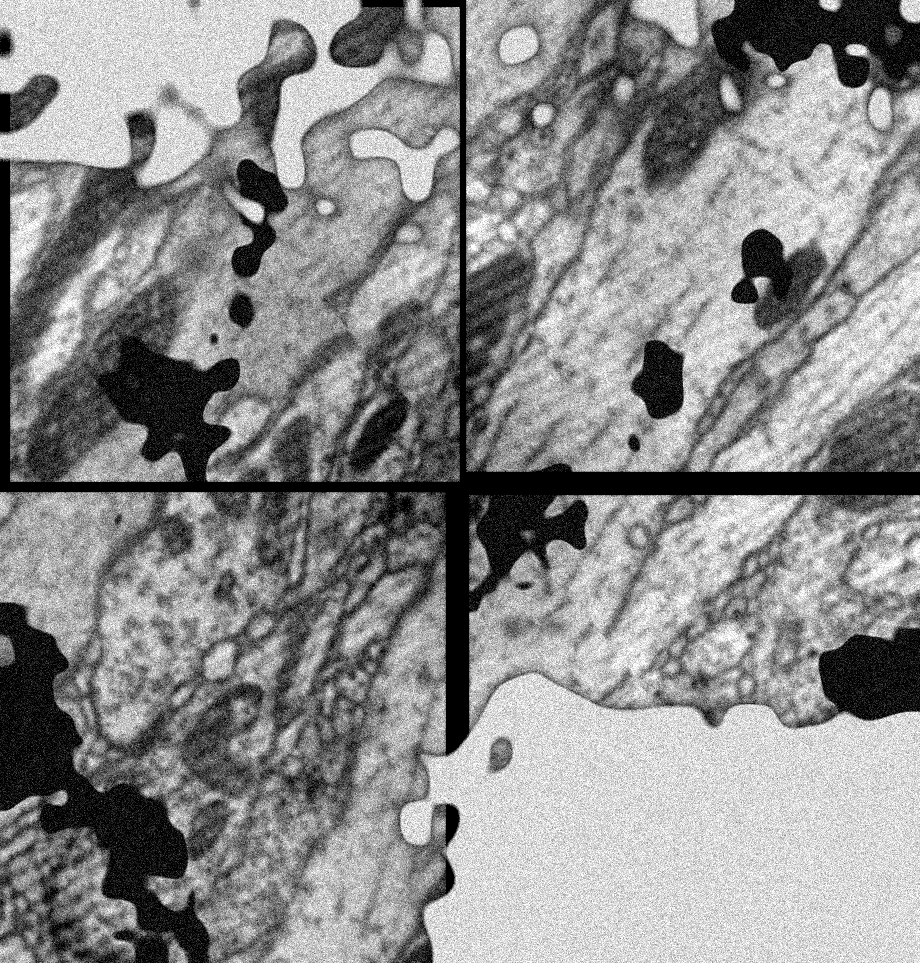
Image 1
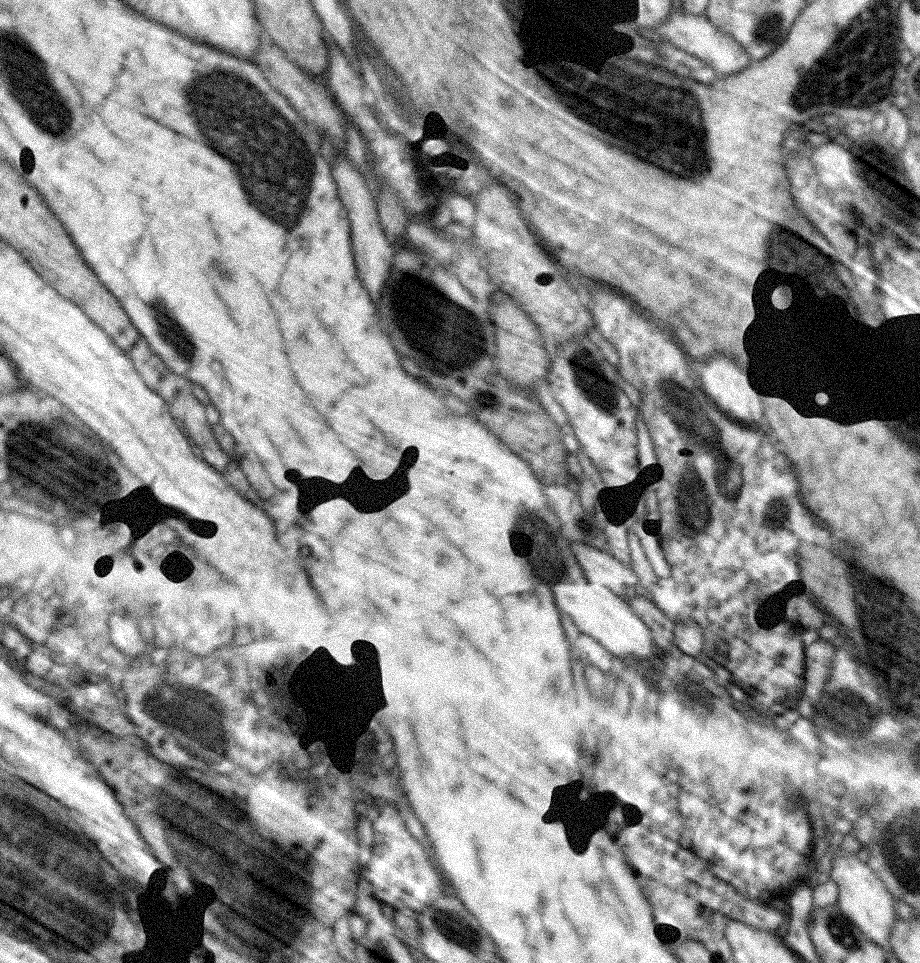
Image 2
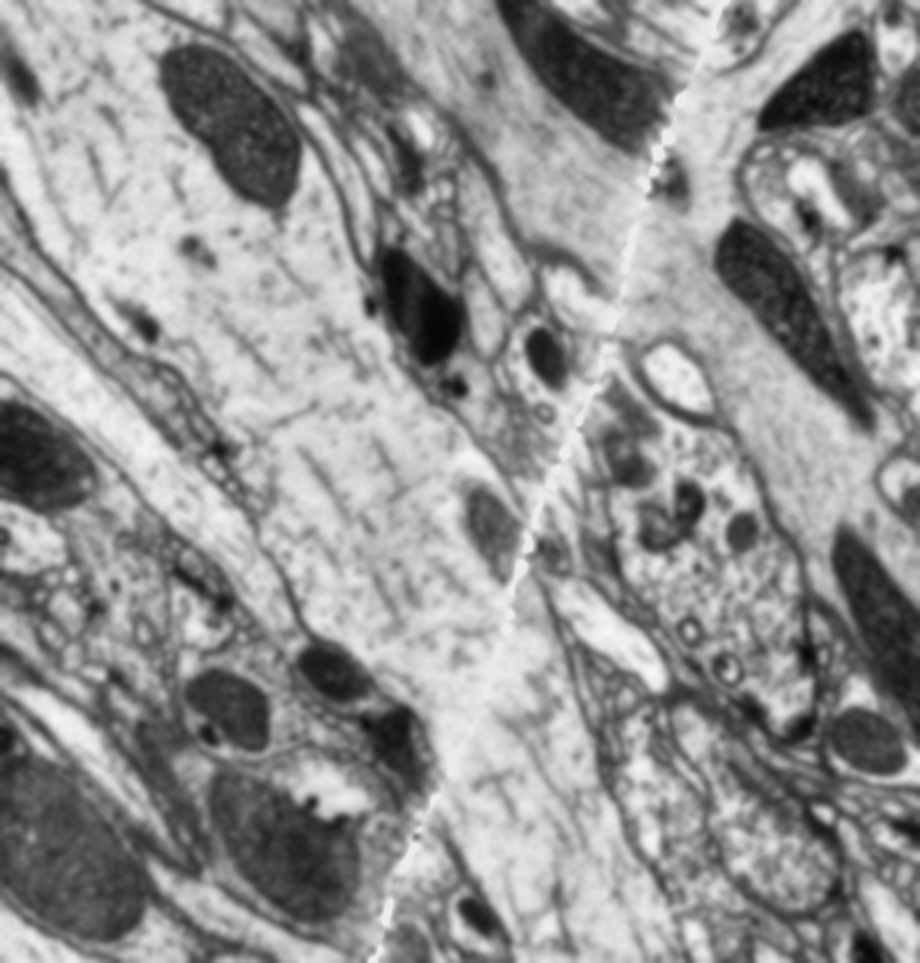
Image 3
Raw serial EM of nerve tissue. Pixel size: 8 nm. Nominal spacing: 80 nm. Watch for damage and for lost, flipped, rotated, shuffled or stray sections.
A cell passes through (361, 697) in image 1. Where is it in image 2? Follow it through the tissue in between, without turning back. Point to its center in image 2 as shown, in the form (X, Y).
(587, 650)

